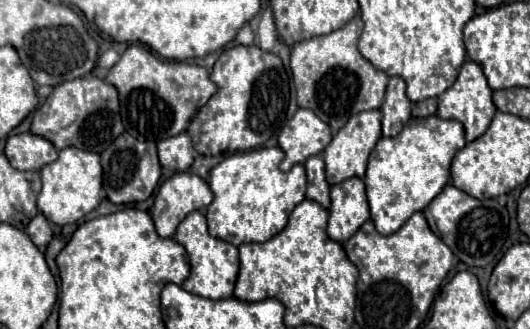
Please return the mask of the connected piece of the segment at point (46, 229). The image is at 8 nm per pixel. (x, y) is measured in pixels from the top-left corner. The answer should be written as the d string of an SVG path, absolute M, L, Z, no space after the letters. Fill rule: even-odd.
M38 212L38 214L30 220L30 224L28 224L28 228L26 228L26 234L30 236L30 240L32 240L40 250L44 250L46 244L50 242L50 238L52 238L52 226L50 226L50 222L44 218L44 214Z

